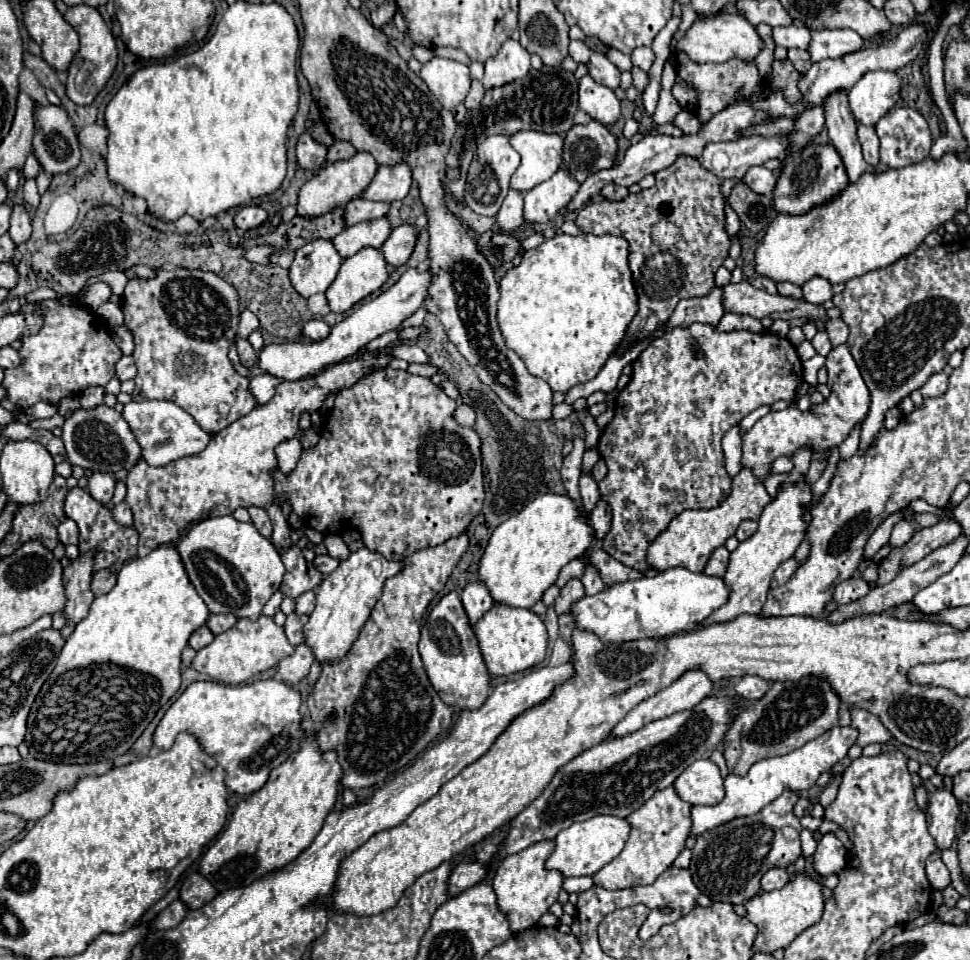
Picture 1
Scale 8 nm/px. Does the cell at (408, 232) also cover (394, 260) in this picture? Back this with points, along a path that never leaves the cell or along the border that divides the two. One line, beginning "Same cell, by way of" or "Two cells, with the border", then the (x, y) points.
Same cell, by way of (391, 247)

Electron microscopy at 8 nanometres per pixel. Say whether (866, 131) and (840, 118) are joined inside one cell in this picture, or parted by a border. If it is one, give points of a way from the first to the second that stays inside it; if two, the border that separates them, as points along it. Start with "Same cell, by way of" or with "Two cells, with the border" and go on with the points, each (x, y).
Two cells, with the border (857, 123), (857, 135), (859, 143), (861, 144), (864, 160), (868, 164), (871, 164), (872, 166), (877, 166), (878, 168)

